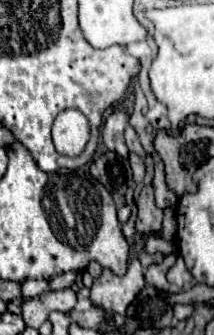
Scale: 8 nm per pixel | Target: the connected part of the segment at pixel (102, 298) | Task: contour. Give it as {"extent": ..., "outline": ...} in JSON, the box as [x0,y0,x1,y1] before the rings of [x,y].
{"extent":[90,259,144,315],"outline":[[[132,259],[128,263],[126,275],[122,277],[104,269],[102,275],[92,283],[90,299],[94,301],[94,305],[100,305],[110,313],[124,315],[128,305],[136,299],[142,287],[144,287],[144,271],[140,259]]]}

